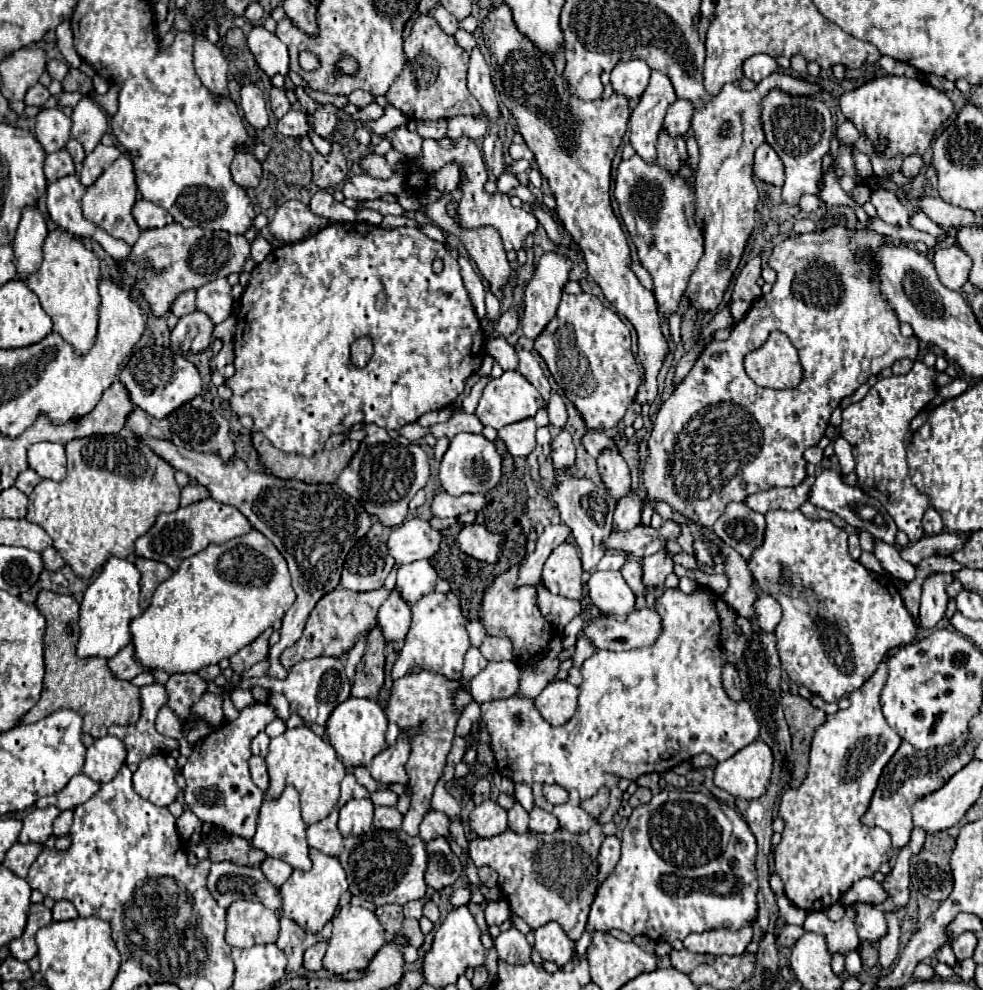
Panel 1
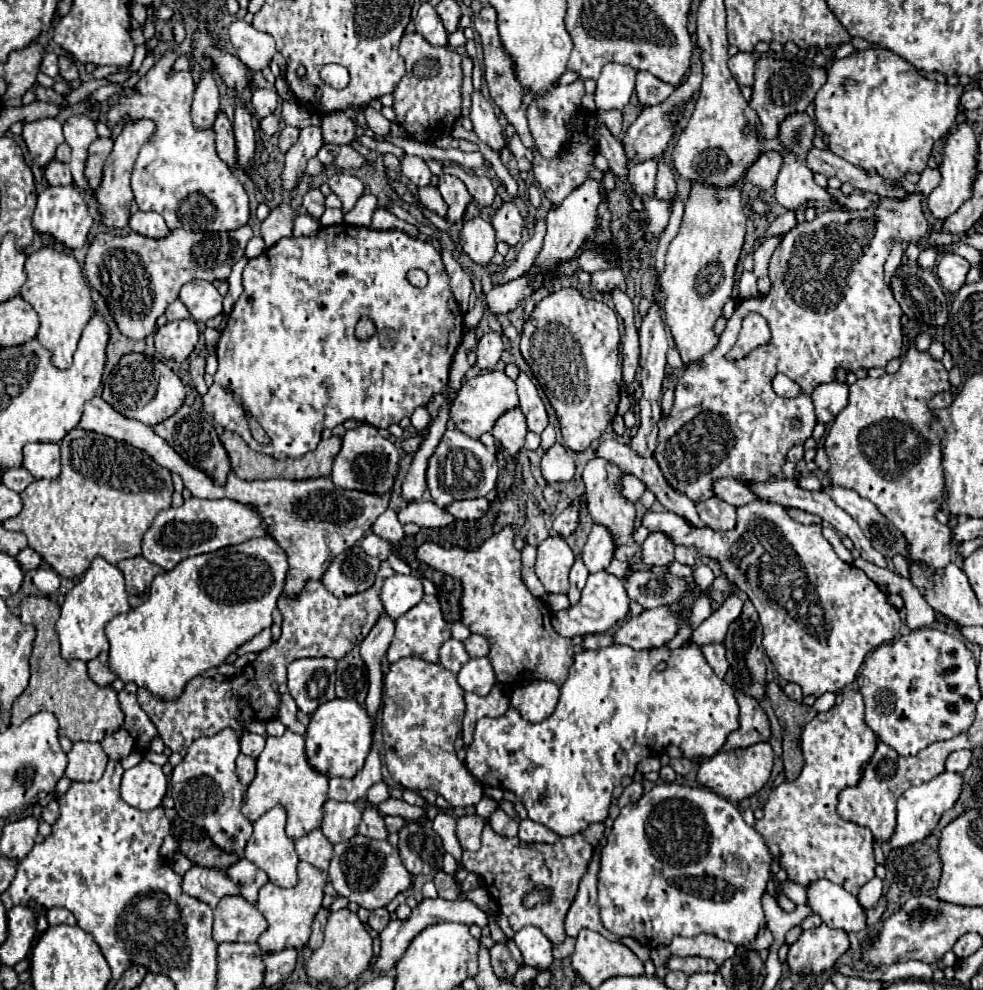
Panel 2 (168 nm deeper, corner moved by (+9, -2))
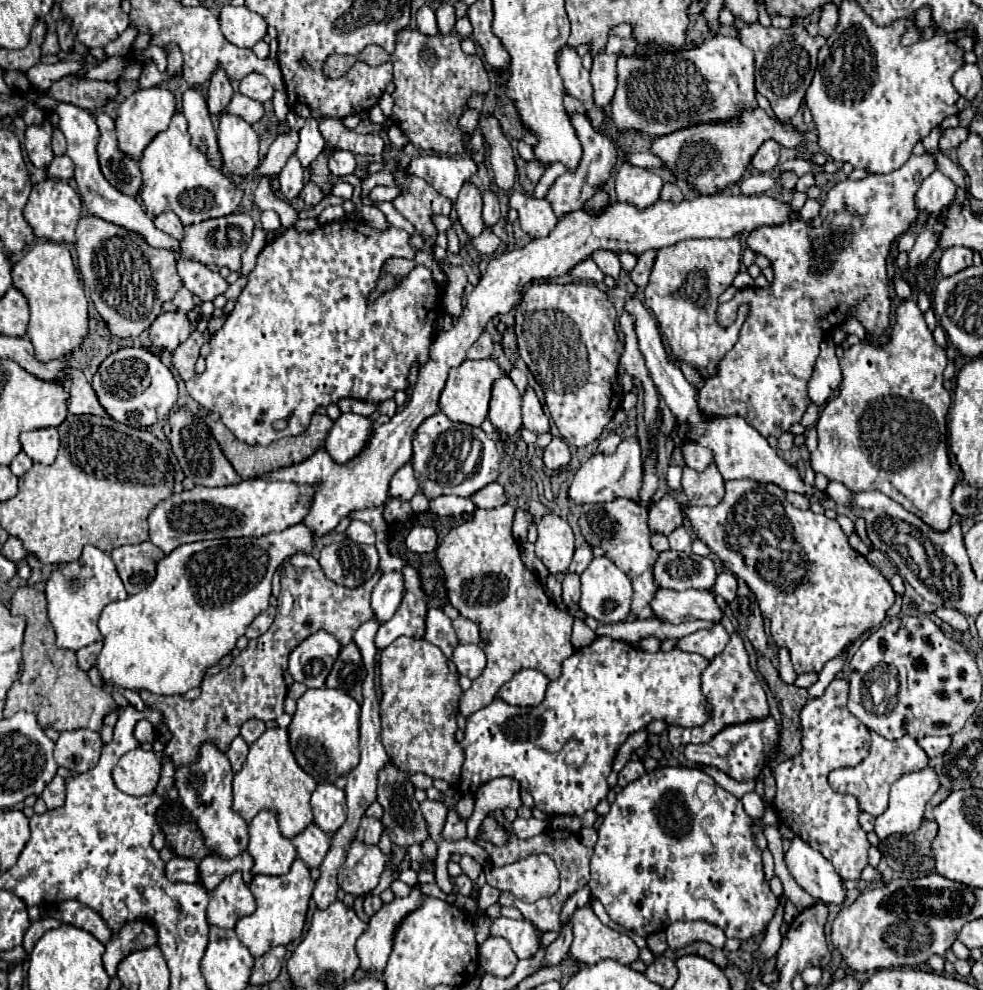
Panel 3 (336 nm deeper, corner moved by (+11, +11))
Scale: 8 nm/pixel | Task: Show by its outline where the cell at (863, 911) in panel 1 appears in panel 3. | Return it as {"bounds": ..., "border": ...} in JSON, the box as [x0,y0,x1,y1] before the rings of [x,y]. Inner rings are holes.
{"bounds":[783,838,843,904],"border":[[[799,838],[799,848],[789,848],[787,852],[783,852],[783,858],[791,876],[805,892],[825,904],[843,904],[843,882],[833,864],[823,858],[821,852],[813,850]]]}

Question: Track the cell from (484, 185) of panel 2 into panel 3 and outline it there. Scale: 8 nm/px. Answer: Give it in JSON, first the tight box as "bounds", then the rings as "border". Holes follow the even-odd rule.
{"bounds":[483,192,501,228],"border":[[[487,192],[483,194],[483,222],[485,222],[485,228],[491,228],[499,222],[501,214],[499,214],[499,200],[495,196],[495,192]]]}

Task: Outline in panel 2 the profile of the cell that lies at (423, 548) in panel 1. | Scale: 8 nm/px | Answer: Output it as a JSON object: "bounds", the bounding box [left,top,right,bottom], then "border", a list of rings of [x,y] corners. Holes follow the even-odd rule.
{"bounds":[361,533,395,561],"border":[[[367,533],[365,539],[361,541],[361,547],[363,547],[369,555],[373,555],[373,557],[377,557],[377,559],[381,559],[381,561],[385,561],[385,559],[391,555],[391,551],[395,551],[395,547],[393,547],[391,541],[381,539],[381,537],[375,535],[375,533]]]}

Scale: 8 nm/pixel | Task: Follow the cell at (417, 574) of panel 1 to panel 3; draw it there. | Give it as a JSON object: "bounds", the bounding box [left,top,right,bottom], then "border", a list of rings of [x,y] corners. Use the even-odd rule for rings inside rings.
{"bounds":[371,572,403,622],"border":[[[399,572],[383,574],[371,594],[371,608],[375,620],[387,622],[397,612],[403,598],[403,576]]]}

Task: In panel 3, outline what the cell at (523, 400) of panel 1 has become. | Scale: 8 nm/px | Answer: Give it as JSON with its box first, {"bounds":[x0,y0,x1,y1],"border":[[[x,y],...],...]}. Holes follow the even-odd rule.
{"bounds":[439,360,501,426],"border":[[[463,360],[457,368],[449,370],[447,384],[439,398],[439,410],[453,422],[463,422],[471,426],[481,426],[489,412],[491,384],[501,376],[501,368],[495,360]]]}

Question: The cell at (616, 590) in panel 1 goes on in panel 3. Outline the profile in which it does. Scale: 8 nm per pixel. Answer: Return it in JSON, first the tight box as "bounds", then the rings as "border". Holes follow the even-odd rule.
{"bounds":[581,558,631,624],"border":[[[595,558],[589,568],[581,576],[581,610],[595,618],[601,624],[613,624],[621,622],[629,616],[631,606],[631,580],[609,560],[609,558]]]}

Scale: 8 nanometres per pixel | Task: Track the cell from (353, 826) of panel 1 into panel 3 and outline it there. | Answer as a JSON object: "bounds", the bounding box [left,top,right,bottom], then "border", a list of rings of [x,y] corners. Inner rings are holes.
{"bounds":[311,784,345,834],"border":[[[319,784],[311,794],[311,808],[315,824],[323,832],[335,834],[345,822],[345,792],[333,784]]]}

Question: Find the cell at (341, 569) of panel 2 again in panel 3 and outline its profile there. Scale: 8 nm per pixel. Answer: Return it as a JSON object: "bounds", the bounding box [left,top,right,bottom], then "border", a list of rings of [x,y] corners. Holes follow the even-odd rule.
{"bounds":[319,538,379,588],"border":[[[343,538],[321,550],[319,564],[329,580],[345,588],[357,588],[377,572],[379,554],[375,546]]]}

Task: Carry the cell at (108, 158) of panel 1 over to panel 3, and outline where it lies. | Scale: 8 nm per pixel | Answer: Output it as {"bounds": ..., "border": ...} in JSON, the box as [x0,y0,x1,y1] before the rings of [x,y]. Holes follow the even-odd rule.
{"bounds":[97,112,141,196],"border":[[[99,112],[97,116],[97,126],[101,130],[99,138],[99,164],[103,176],[109,180],[111,186],[121,190],[127,196],[137,196],[141,190],[141,170],[139,170],[139,160],[135,158],[125,158],[121,150],[117,150],[117,134],[115,134],[115,122],[109,114]]]}

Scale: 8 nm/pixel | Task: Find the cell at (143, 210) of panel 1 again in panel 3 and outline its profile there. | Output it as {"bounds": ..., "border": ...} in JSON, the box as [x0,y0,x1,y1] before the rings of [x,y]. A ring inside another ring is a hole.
{"bounds":[153,212,183,240],"border":[[[165,212],[165,214],[155,216],[153,222],[155,222],[155,226],[157,226],[159,230],[163,230],[165,234],[169,234],[169,236],[173,236],[173,238],[177,238],[177,240],[183,238],[183,224],[181,224],[181,220],[177,218],[177,214]]]}

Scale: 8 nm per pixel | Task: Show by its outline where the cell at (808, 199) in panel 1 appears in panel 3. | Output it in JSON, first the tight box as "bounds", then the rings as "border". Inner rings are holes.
{"bounds":[799,198,821,222],"border":[[[808,198],[799,212],[801,218],[806,222],[813,220],[817,216],[820,207],[821,204],[818,200]]]}

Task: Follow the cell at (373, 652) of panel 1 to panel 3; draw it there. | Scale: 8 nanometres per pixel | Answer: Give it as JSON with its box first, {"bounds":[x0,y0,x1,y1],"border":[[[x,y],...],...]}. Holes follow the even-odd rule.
{"bounds":[325,642,365,704],"border":[[[351,642],[343,646],[337,662],[333,664],[333,670],[325,680],[325,686],[339,688],[361,704],[363,680],[365,680],[365,664],[361,660],[361,652],[357,650],[357,644]]]}

